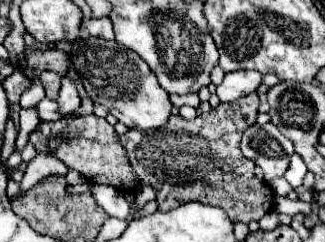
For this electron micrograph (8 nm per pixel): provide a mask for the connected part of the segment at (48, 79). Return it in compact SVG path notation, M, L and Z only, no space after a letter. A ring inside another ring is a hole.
M45 71L45 73L41 73L41 83L43 83L43 87L45 87L47 97L49 97L49 99L57 99L59 89L61 89L61 75L51 73L51 71Z

